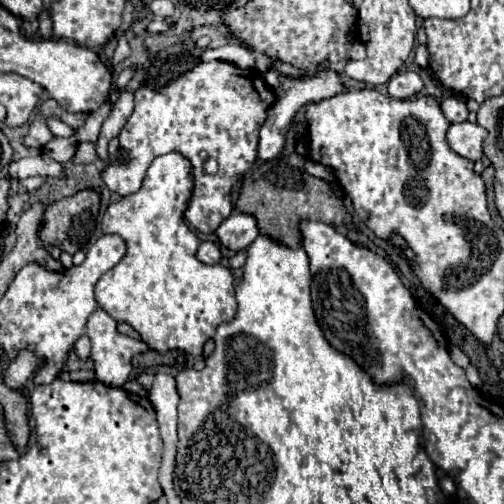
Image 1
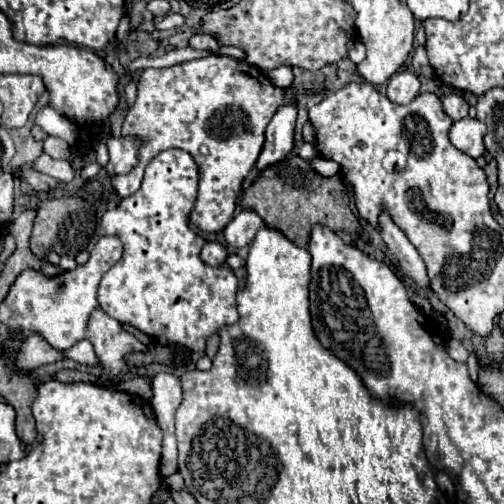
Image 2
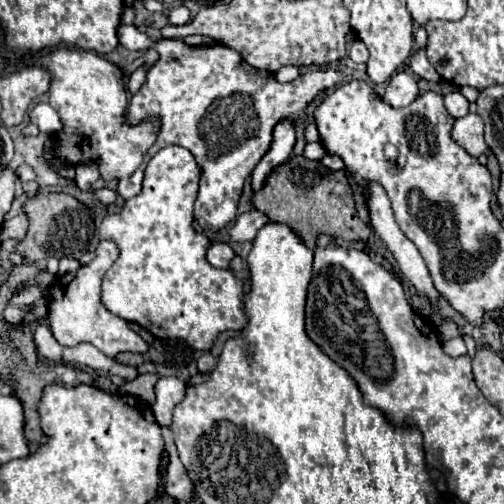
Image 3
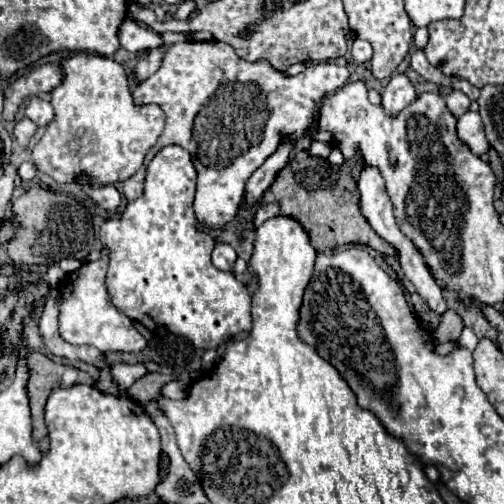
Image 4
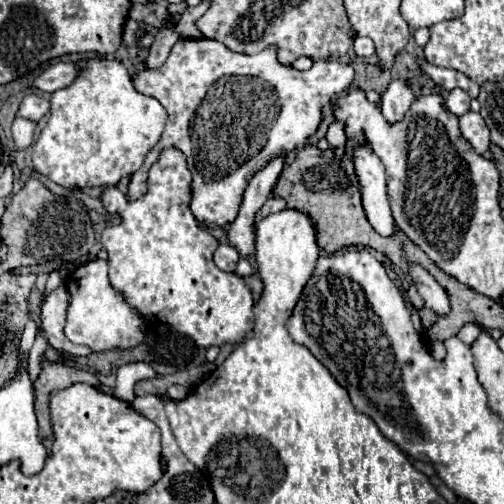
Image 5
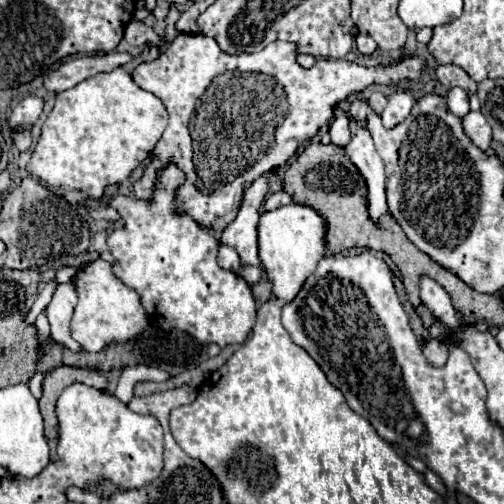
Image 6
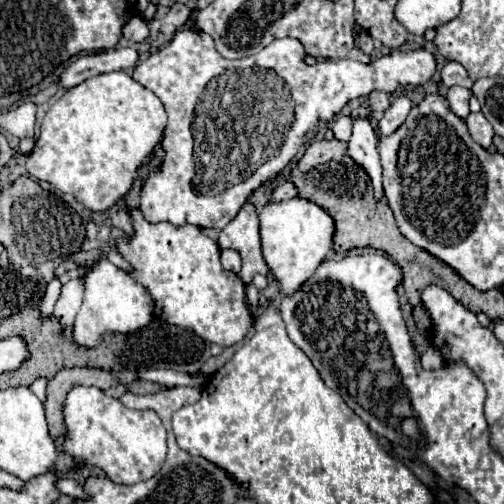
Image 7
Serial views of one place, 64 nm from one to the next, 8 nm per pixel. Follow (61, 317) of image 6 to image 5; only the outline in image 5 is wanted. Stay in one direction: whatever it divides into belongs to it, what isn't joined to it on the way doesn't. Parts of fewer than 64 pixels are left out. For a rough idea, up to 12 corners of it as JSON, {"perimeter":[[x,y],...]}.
{"perimeter":[[52,290],[42,304],[42,330],[60,354],[90,356],[62,328],[70,294]]}

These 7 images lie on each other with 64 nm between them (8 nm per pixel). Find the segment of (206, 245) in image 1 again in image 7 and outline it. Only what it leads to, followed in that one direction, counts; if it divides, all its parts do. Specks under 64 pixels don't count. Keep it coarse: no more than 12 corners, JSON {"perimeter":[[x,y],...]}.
{"perimeter":[[222,250],[220,262],[224,270],[240,272],[240,254]]}

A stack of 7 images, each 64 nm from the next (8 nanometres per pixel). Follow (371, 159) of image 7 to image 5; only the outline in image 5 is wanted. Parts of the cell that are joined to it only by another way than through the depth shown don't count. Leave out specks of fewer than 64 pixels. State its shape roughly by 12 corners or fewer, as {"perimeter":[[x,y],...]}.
{"perimeter":[[368,146],[356,150],[362,206],[380,236],[396,224],[382,162]]}

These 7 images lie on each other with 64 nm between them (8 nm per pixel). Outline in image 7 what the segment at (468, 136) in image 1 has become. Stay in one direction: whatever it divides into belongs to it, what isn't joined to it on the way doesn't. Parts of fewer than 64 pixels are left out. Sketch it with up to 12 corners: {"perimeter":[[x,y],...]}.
{"perimeter":[[470,112],[464,122],[482,148],[490,148],[494,132],[482,112]]}

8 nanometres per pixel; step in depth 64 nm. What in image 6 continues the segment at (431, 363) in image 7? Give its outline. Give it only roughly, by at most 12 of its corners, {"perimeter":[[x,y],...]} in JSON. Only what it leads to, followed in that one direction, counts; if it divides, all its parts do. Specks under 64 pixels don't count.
{"perimeter":[[430,340],[424,356],[430,364],[442,366],[448,348],[442,340]]}

